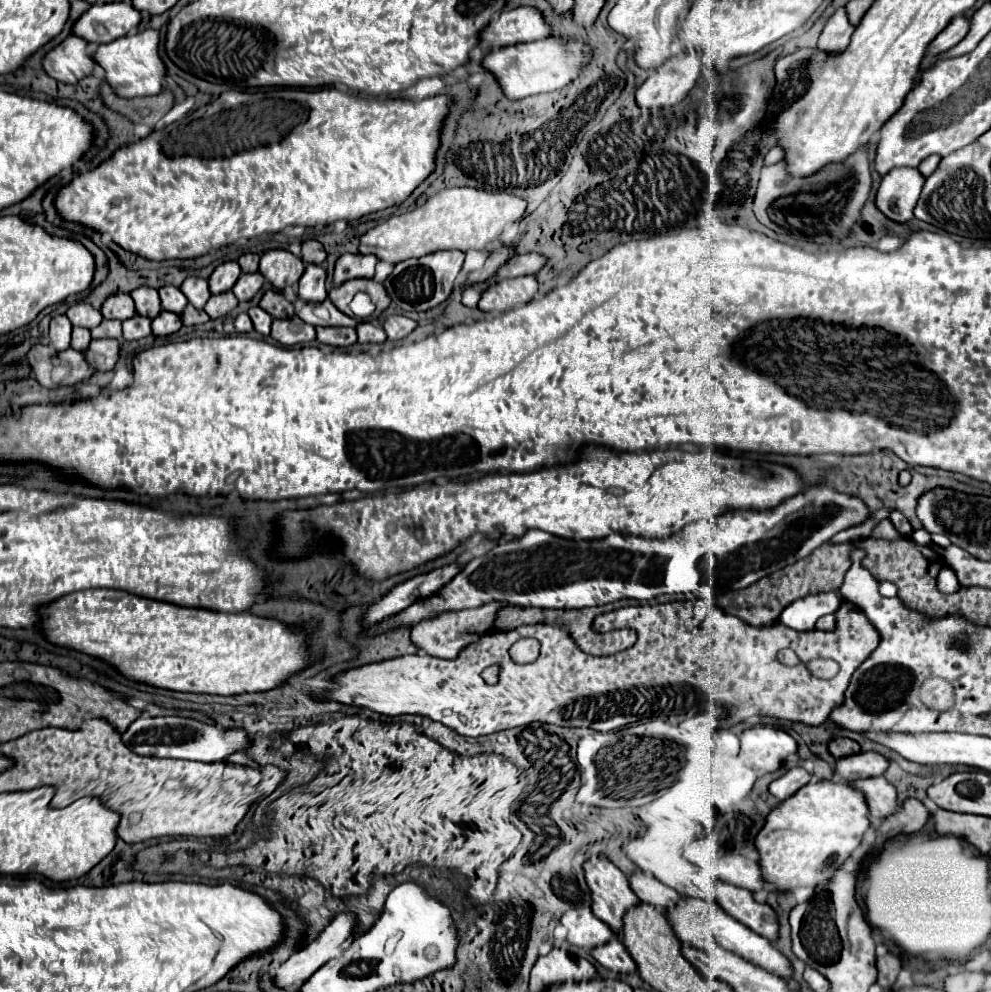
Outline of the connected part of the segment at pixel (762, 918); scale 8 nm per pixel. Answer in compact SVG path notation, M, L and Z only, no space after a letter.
M717 881L715 889L717 889L717 903L725 909L725 913L733 915L739 923L745 923L751 931L759 933L761 937L777 941L779 917L767 903L765 905L757 903L751 891L733 887L723 881Z

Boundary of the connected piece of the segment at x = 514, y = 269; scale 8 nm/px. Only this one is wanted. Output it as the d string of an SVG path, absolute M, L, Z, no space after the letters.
M527 253L527 255L515 255L511 257L497 275L511 277L511 275L535 275L539 273L541 265L545 265L545 257L537 257L537 253Z

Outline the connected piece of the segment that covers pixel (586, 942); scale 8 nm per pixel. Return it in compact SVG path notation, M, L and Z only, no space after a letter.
M589 907L567 911L561 917L561 925L567 927L567 941L585 951L605 945L613 937L613 931L609 929L609 925L599 921Z

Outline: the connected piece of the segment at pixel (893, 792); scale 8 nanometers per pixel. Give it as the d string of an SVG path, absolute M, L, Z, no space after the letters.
M883 775L871 779L859 779L853 781L851 785L865 793L871 817L885 819L897 811L897 789Z

